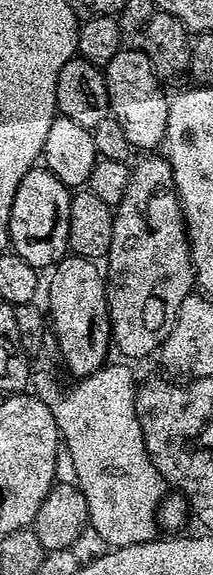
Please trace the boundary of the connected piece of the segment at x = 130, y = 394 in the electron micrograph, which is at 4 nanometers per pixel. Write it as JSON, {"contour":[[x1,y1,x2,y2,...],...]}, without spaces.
{"contour":[[107,364,99,366,96,372,92,372,87,378,77,379,76,384,70,391,65,394,64,391,58,390,58,386,54,383,54,378,50,374,35,373,32,378,33,393,38,395,40,400,44,400,44,404,48,404,48,408,52,412,52,416,58,425,58,433,65,448,72,454,73,463,76,464,76,471,79,477,77,487,81,490,82,495,88,500,88,516,90,517,89,525,97,533,100,534,107,542,110,548,117,548,120,546,131,546,132,544,144,544,145,542,153,542,159,537,160,527,158,524,158,505,164,493,164,483,160,472,156,468,156,464,152,464,152,460,146,451,144,444,144,436,140,428,140,420,136,416,136,408,134,407,134,395,136,393,136,381,134,382,134,374,126,366,113,366]]}

